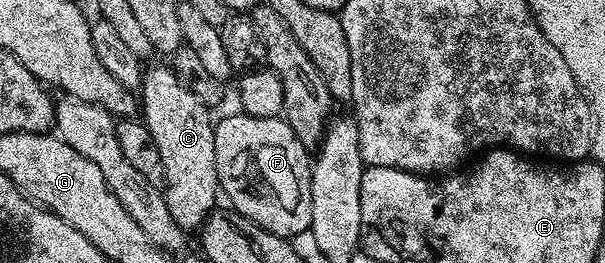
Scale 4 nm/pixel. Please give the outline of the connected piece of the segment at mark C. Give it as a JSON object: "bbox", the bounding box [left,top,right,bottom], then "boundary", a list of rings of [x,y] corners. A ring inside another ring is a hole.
{"bbox":[139,65,219,232],"boundary":[[[168,65],[153,66],[144,71],[139,87],[143,121],[148,126],[159,152],[163,156],[165,184],[163,193],[167,209],[179,228],[197,232],[209,221],[219,198],[217,165],[215,164],[214,119],[209,119],[210,107],[205,106],[180,80]]]}

